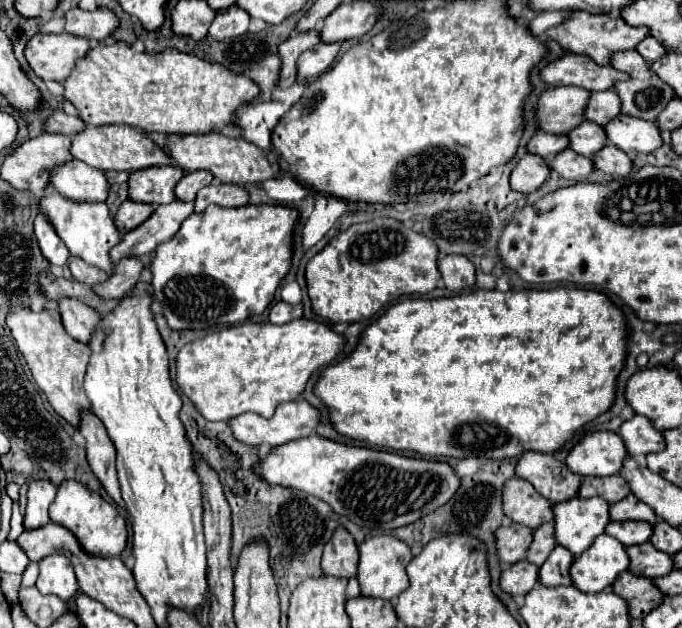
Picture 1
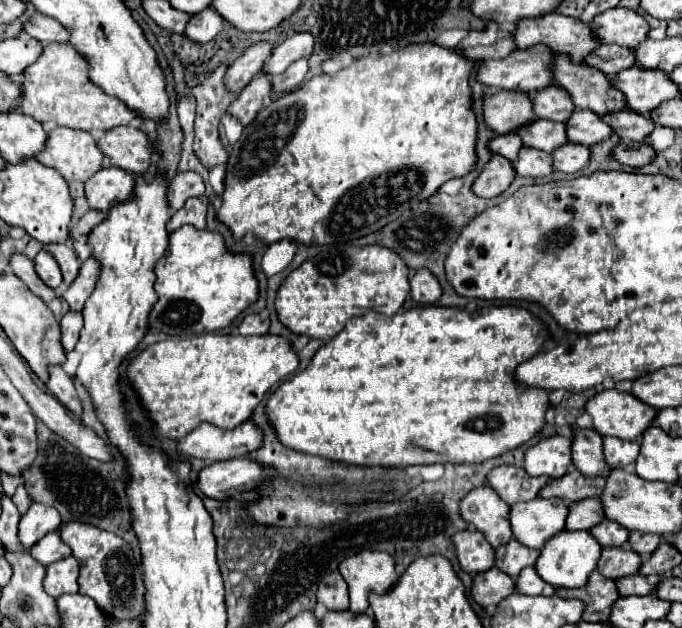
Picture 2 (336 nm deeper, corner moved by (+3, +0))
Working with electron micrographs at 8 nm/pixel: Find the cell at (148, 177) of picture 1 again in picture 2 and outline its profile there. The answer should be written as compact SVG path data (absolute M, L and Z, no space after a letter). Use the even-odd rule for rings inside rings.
M107 166L97 170L85 182L85 198L89 208L107 212L115 204L127 200L135 188L135 176L131 172Z

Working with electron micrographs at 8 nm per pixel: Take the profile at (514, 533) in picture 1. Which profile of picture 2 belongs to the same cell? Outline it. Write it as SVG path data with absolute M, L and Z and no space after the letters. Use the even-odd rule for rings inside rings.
M463 530L453 536L455 554L459 560L459 566L467 574L477 574L493 568L493 548L489 548L489 542L481 532L477 530Z

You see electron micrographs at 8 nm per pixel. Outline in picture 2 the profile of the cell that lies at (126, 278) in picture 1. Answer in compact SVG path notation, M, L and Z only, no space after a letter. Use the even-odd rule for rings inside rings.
M67 312L61 318L61 344L65 352L71 352L75 348L81 328L83 328L81 312Z

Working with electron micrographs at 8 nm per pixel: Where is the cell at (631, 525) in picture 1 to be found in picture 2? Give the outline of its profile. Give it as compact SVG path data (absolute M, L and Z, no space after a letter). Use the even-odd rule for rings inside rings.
M601 520L589 532L601 544L601 548L605 548L605 546L617 546L613 542L623 542L625 544L627 542L627 536L629 536L629 530L627 528L623 528L617 522L611 522L611 520Z

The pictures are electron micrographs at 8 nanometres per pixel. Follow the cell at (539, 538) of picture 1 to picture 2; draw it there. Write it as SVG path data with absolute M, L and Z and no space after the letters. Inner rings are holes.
M509 540L505 546L499 546L495 550L495 566L515 580L523 568L535 564L537 556L539 550L525 548L517 540Z

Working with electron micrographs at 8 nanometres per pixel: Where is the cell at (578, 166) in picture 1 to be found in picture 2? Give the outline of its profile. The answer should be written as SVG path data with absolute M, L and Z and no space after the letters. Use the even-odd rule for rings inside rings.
M521 148L519 158L513 162L513 168L519 176L529 176L529 178L541 178L549 176L553 172L553 162L549 160L547 152L537 152L533 148Z

